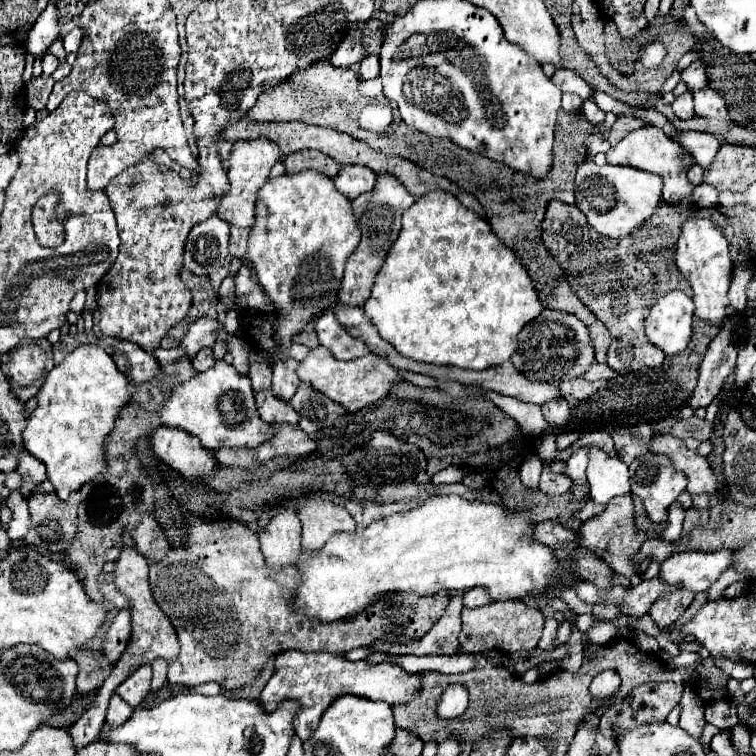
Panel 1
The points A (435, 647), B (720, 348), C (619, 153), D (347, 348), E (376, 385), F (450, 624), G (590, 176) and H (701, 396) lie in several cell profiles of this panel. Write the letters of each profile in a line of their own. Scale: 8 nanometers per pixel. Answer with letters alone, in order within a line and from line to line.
A F
B H
C
D
E
G

